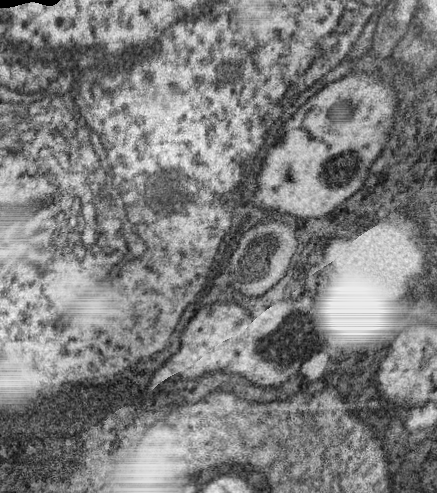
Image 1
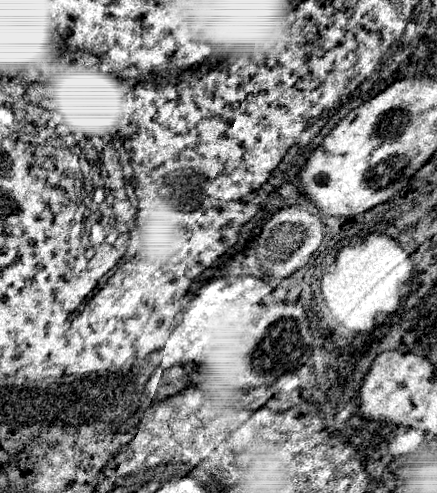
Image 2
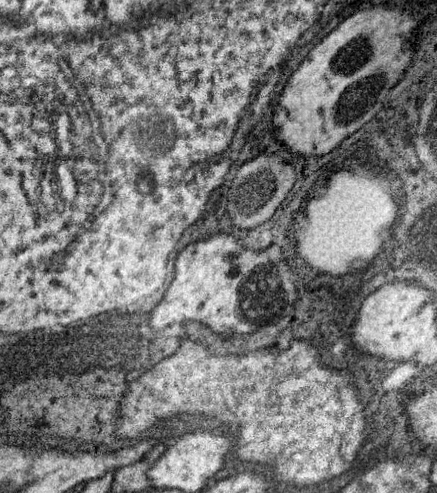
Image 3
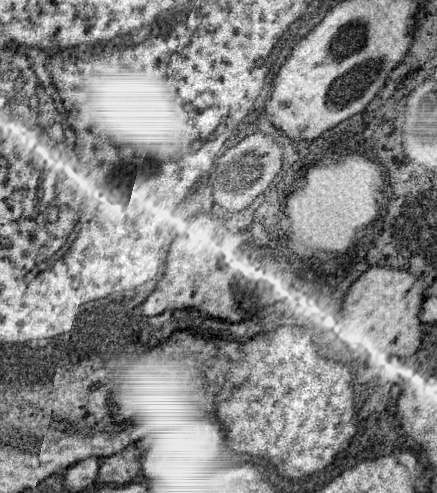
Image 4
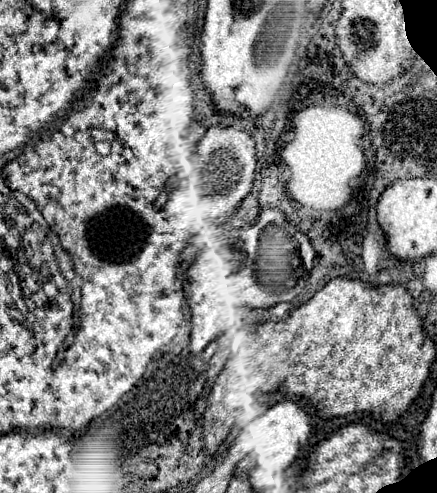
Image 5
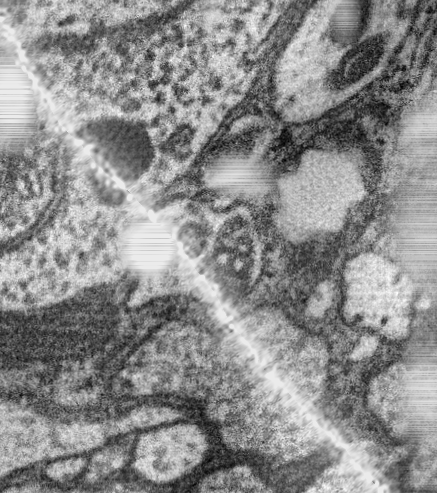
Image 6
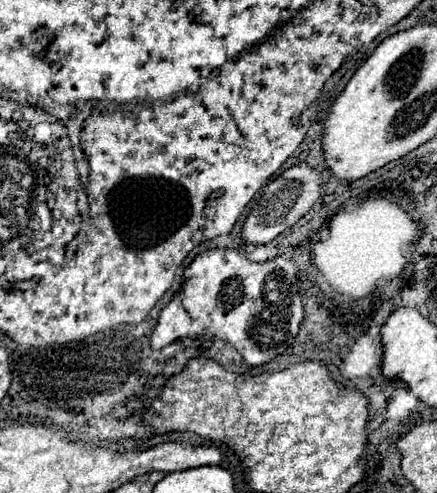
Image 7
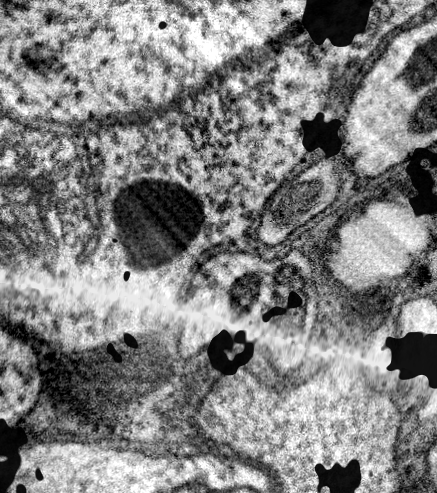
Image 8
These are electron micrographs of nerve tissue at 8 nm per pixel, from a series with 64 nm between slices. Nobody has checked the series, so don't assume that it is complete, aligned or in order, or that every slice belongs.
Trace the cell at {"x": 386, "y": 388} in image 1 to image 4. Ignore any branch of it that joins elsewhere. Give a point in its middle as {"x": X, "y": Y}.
{"x": 381, "y": 311}

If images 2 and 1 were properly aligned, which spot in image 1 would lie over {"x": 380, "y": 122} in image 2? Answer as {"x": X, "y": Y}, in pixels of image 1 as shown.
{"x": 338, "y": 109}

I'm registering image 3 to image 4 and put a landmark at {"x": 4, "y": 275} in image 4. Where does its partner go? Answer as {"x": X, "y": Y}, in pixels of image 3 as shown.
{"x": 20, "y": 261}

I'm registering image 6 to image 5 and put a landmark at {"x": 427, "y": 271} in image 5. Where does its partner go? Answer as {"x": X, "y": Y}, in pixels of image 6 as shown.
{"x": 351, "y": 350}

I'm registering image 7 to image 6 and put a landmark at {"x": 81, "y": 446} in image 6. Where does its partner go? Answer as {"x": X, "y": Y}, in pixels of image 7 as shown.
{"x": 100, "y": 486}

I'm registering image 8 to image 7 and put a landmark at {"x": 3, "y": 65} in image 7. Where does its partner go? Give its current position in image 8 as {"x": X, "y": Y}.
{"x": 9, "y": 82}

